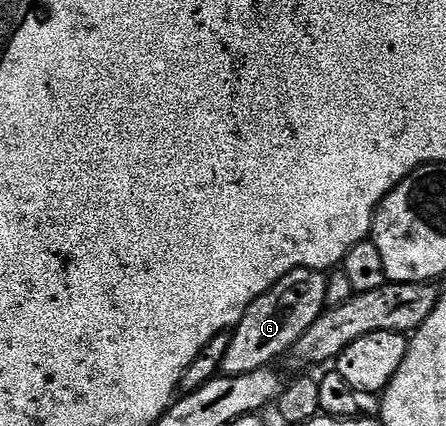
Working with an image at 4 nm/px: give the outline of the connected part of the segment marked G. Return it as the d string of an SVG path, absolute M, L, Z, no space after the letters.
M293 269L284 275L264 295L260 295L250 304L248 311L242 317L242 322L234 326L230 333L230 346L224 355L221 372L225 376L244 375L248 371L267 368L278 356L289 354L290 348L316 323L316 319L327 308L326 292L328 291L327 274L321 269Z

